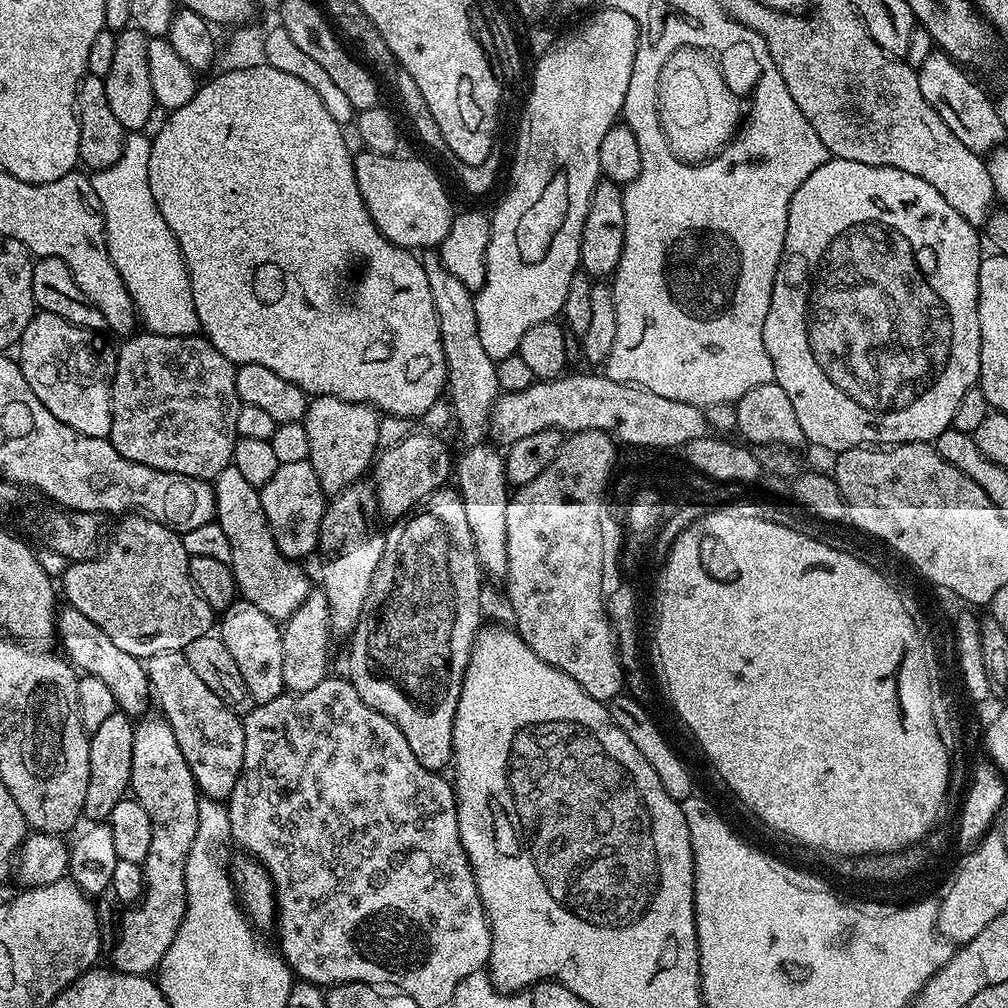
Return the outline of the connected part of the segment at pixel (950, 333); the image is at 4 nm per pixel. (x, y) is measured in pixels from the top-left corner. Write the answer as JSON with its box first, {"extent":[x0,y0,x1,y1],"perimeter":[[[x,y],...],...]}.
{"extent":[764,158,982,454],"perimeter":[[[829,158],[822,166],[818,166],[818,170],[814,170],[814,174],[810,174],[810,178],[806,178],[806,182],[802,182],[802,186],[798,186],[798,190],[794,190],[794,198],[790,198],[790,210],[786,218],[786,242],[782,250],[782,258],[776,267],[776,277],[770,294],[770,310],[766,314],[764,323],[764,341],[766,342],[766,354],[770,354],[770,362],[774,366],[774,383],[782,386],[782,390],[786,390],[786,395],[790,397],[790,402],[794,406],[794,415],[798,418],[798,426],[802,426],[802,434],[809,445],[817,444],[818,447],[832,452],[831,454],[839,454],[848,448],[861,446],[891,446],[906,442],[926,444],[936,441],[938,434],[942,434],[942,430],[952,427],[954,410],[958,410],[958,402],[962,402],[962,394],[966,394],[966,390],[977,387],[980,378],[982,334],[978,322],[978,306],[980,305],[978,302],[978,270],[982,251],[980,252],[979,239],[981,240],[981,237],[978,235],[977,227],[966,222],[958,214],[958,210],[954,210],[954,206],[950,206],[950,202],[946,202],[946,198],[942,198],[942,194],[938,194],[938,190],[934,190],[934,186],[930,186],[930,182],[922,182],[922,178],[918,178],[914,174],[906,174],[906,170],[894,170],[890,166],[866,166],[866,162]]]}

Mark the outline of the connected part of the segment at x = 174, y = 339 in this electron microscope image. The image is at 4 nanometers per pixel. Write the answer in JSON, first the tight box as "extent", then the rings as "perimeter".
{"extent":[107,330,242,482],"perimeter":[[[144,330],[139,334],[127,337],[121,344],[124,345],[119,345],[116,353],[116,369],[112,375],[112,417],[110,418],[110,434],[107,437],[111,440],[114,450],[118,450],[118,454],[122,454],[122,458],[126,458],[130,462],[142,462],[142,466],[150,466],[154,470],[166,470],[170,474],[186,474],[190,478],[209,482],[215,481],[216,476],[222,474],[222,470],[231,465],[234,446],[238,439],[236,427],[242,405],[236,389],[237,365],[233,364],[231,360],[227,360],[207,338],[200,334],[194,336],[159,336]]]}

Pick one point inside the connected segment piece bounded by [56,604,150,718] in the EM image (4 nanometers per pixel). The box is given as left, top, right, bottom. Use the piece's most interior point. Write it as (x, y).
(87, 647)

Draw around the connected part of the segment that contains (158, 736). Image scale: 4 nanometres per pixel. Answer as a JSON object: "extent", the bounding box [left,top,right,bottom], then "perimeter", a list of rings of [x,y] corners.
{"extent":[111,715,198,976],"perimeter":[[[145,715],[135,721],[133,730],[133,770],[130,792],[140,803],[142,810],[150,814],[152,837],[150,854],[143,862],[144,889],[138,906],[129,907],[120,920],[120,933],[112,948],[111,967],[117,972],[148,976],[159,969],[170,942],[178,934],[180,924],[188,909],[186,890],[186,854],[194,846],[198,834],[198,795],[196,779],[190,774],[182,750],[178,750],[178,738],[163,715]]]}

